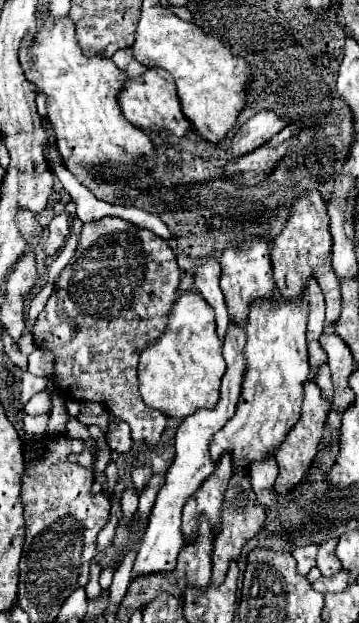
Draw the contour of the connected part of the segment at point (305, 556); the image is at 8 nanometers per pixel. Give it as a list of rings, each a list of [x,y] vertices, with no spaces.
[[[309,544],[305,548],[295,548],[293,558],[297,560],[297,572],[307,576],[309,570],[315,566],[315,556],[317,556],[317,546]]]

